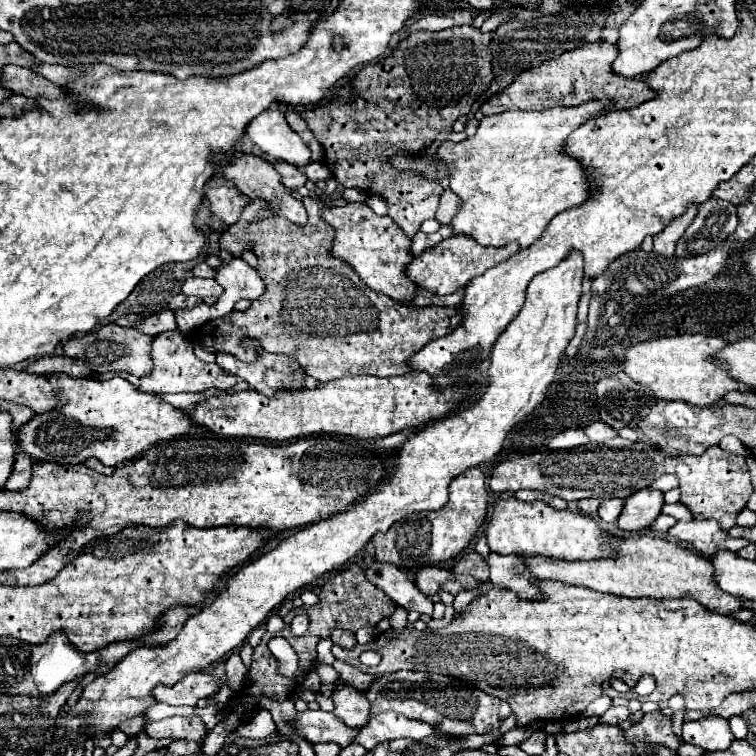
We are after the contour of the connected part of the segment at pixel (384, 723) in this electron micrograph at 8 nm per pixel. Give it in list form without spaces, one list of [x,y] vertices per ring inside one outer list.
[[[382,713],[382,715],[372,715],[368,725],[362,727],[362,735],[358,735],[356,743],[364,745],[366,749],[374,749],[382,741],[392,741],[400,737],[410,737],[410,739],[422,739],[426,735],[442,735],[440,731],[434,731],[434,727],[402,717],[398,713]]]

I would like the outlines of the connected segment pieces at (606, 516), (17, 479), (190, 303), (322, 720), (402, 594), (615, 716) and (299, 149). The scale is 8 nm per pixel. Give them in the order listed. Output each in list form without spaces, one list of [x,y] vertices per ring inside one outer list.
[[[606,499],[602,501],[600,509],[598,509],[598,519],[604,523],[614,523],[624,507],[624,499]]]
[[[24,451],[18,453],[18,459],[14,463],[14,471],[6,483],[6,489],[8,491],[22,491],[28,487],[30,483],[30,477],[32,477],[32,465],[34,465],[34,459],[30,455],[26,455]]]
[[[174,295],[170,301],[168,301],[168,307],[172,311],[178,311],[178,309],[192,309],[196,305],[200,305],[202,299],[200,297],[186,297],[186,295]]]
[[[322,709],[300,713],[294,727],[298,729],[298,735],[308,739],[310,743],[334,741],[340,747],[348,747],[350,743],[354,743],[356,735],[360,731],[358,727],[348,727],[334,713],[326,713]]]
[[[372,563],[366,569],[366,579],[378,585],[394,603],[398,603],[406,611],[414,609],[418,613],[432,615],[432,599],[424,595],[402,569],[388,563],[386,565]]]
[[[610,707],[606,713],[600,715],[600,723],[608,723],[608,725],[620,725],[622,721],[626,721],[630,717],[626,707]]]
[[[270,107],[270,111],[258,115],[246,129],[246,135],[262,149],[262,153],[276,161],[286,161],[294,167],[304,167],[312,161],[310,149],[300,135],[290,129],[284,115],[280,115],[280,107]]]

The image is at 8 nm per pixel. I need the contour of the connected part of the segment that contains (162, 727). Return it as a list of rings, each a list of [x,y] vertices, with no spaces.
[[[170,717],[162,721],[146,721],[144,731],[146,735],[156,739],[170,737],[170,739],[200,741],[206,737],[206,729],[200,717]]]

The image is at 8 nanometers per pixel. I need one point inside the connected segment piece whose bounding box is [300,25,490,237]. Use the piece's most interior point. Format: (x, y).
(401, 103)

